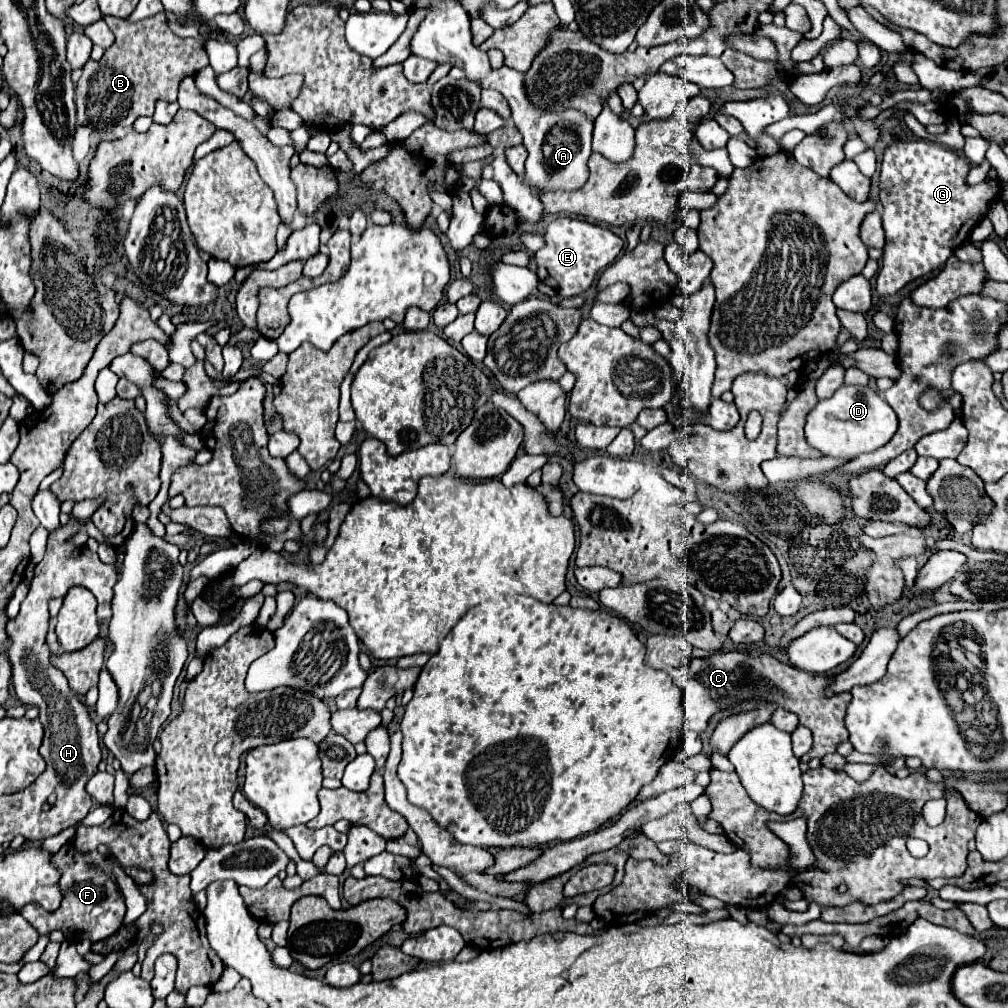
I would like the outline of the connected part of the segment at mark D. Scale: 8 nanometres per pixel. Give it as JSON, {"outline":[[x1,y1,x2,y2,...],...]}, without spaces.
{"outline":[[840,386,840,390,832,398,820,400,816,404,816,408,808,414,808,420,806,420,806,440,808,440,808,444,812,448,820,450,824,456,846,458,846,460,852,460,852,458,856,458,864,452,872,452,872,450,882,448,884,444,890,442,890,438,894,436,896,430,898,430,896,412,870,386]]}

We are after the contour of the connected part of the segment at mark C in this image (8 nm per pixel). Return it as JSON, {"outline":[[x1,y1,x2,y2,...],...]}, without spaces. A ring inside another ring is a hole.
{"outline":[[718,652,708,658,692,658,690,662,690,682,684,688,684,712,686,726,694,732,704,732,712,714,722,708,736,706,748,698,758,698,764,702,776,702,778,706,794,712,800,724,810,728,814,734,814,748,800,758,808,762,810,758,822,758,824,754,836,752,836,746,848,740,848,730,844,726,846,706,850,694,838,694,832,698,822,698,830,676,814,676,810,672,796,670,778,662,772,656,750,656,740,652]]}

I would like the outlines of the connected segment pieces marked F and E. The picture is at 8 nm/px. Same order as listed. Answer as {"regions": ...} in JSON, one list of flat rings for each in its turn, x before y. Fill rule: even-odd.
{"regions":[[[66,844,60,848,60,852,54,854,52,862,54,866,58,866,58,870,62,872,62,882,60,882,60,890,62,890,62,908,58,908,56,912,46,912,44,908,36,903,29,903,25,905,20,914,40,932,40,934,46,934,46,932,52,932,52,930,62,930,66,932,66,940,68,942,78,942,78,940,92,940,92,942,98,942,98,940,104,940,108,936,112,936,124,922,124,914,126,914,126,904,124,904,124,896,118,888,118,882,116,882,116,874,112,870,112,864,108,860,110,850,108,854,100,854,98,850,94,850,94,854,78,854,78,850,74,850,74,846]],[[558,216,550,222,550,228,544,234,544,246,534,254,536,274,542,284,554,288,562,298,578,296,586,292,598,274,620,256,622,246,622,238,608,228,570,216]]]}

